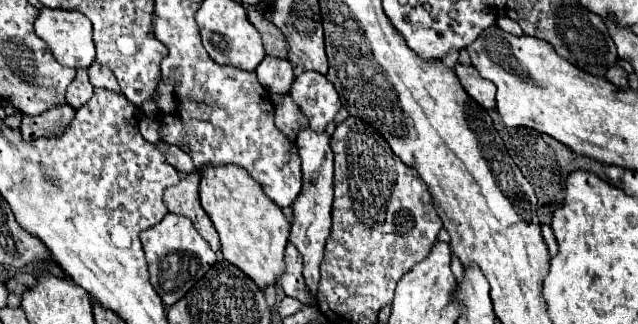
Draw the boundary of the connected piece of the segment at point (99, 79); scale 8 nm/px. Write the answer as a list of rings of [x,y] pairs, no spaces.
[[[94,62],[94,64],[88,68],[88,74],[90,74],[92,86],[100,86],[100,88],[108,88],[108,90],[120,90],[120,88],[118,88],[118,82],[116,82],[116,78],[114,78],[114,74],[112,74],[110,68],[100,66],[100,64]]]

